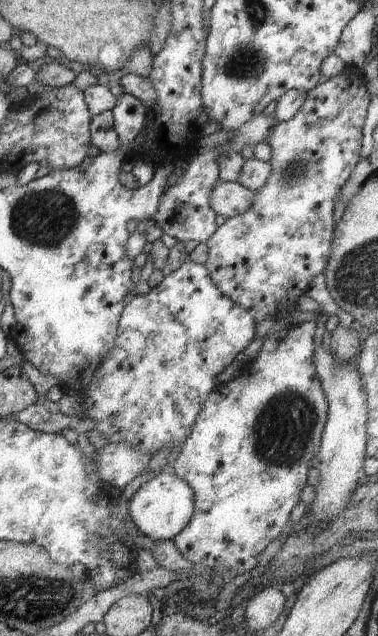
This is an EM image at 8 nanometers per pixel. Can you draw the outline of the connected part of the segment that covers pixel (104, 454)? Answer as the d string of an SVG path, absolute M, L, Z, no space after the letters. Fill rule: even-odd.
M108 443L96 453L99 476L106 484L118 490L140 475L148 467L148 460L154 455L123 443Z

